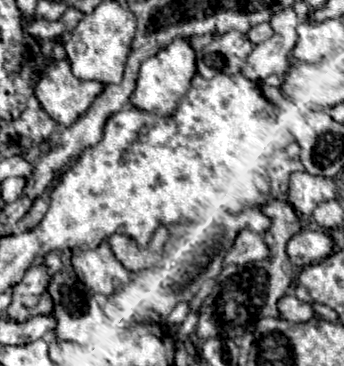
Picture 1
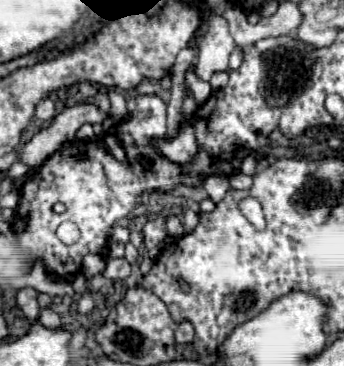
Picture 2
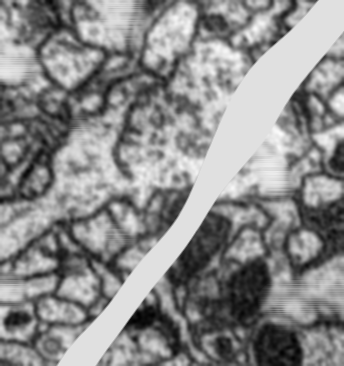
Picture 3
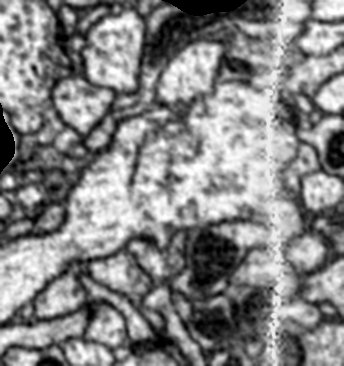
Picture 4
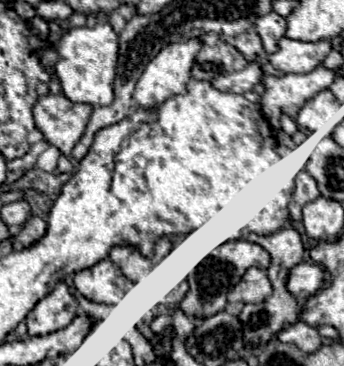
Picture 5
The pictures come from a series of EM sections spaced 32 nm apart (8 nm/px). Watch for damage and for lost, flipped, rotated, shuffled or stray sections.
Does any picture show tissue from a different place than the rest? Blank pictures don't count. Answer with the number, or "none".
2

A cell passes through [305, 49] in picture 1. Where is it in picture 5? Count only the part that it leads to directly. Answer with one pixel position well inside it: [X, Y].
[294, 57]

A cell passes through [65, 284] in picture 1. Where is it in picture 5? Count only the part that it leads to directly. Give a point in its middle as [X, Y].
[116, 358]

